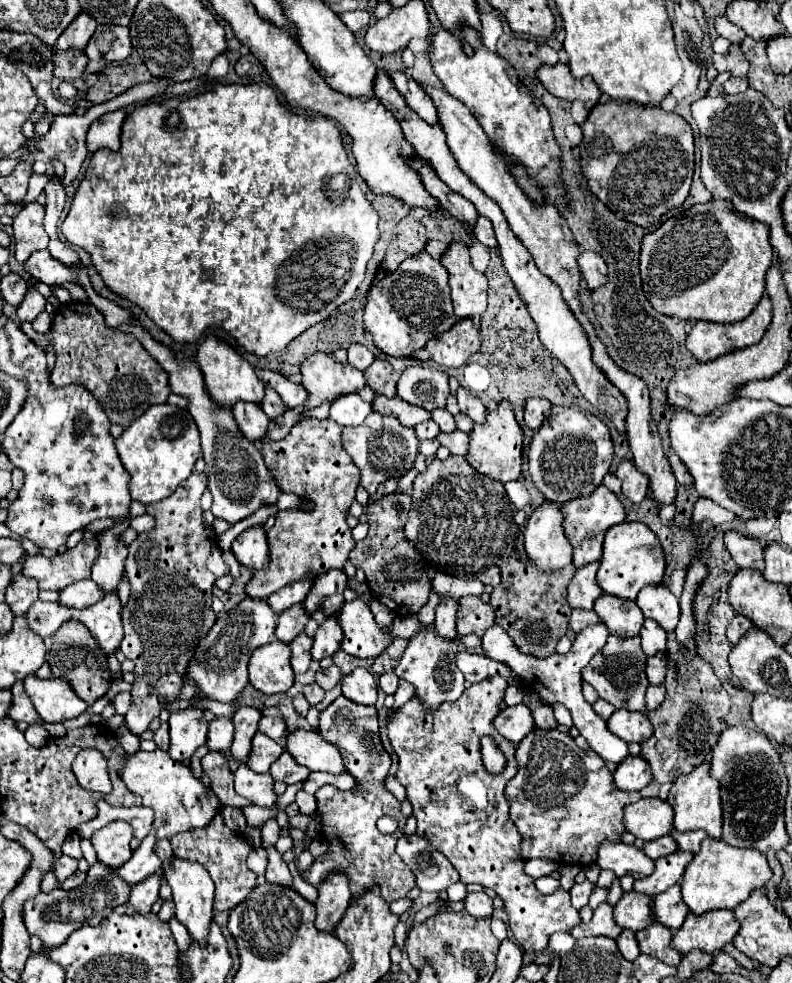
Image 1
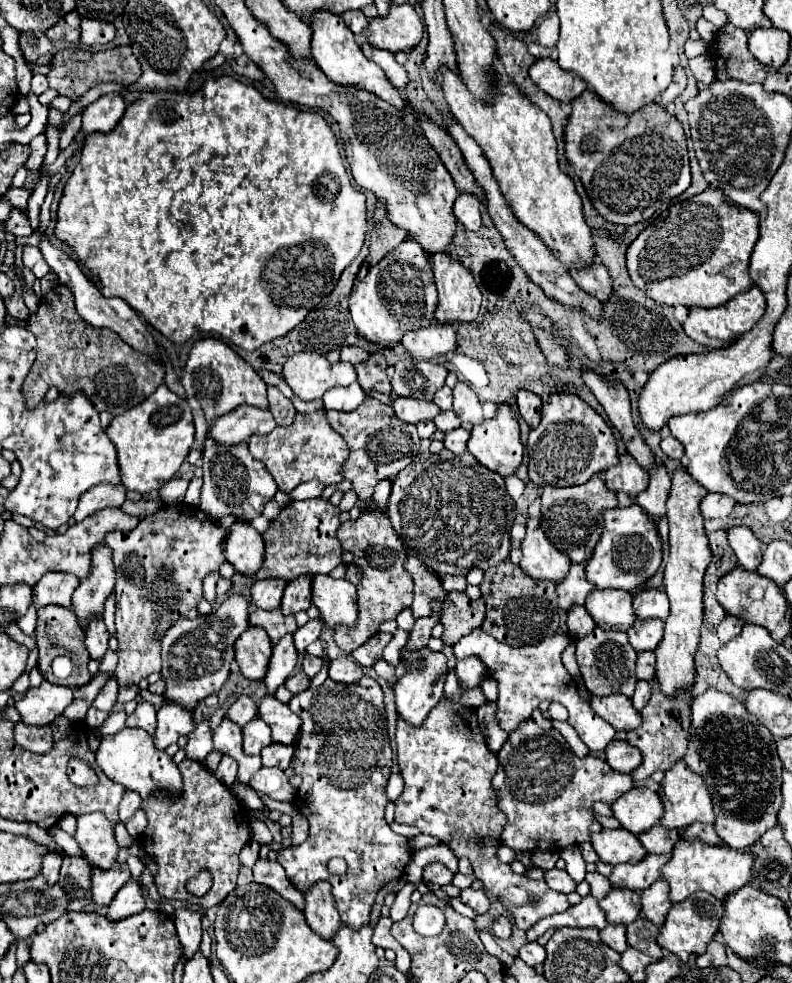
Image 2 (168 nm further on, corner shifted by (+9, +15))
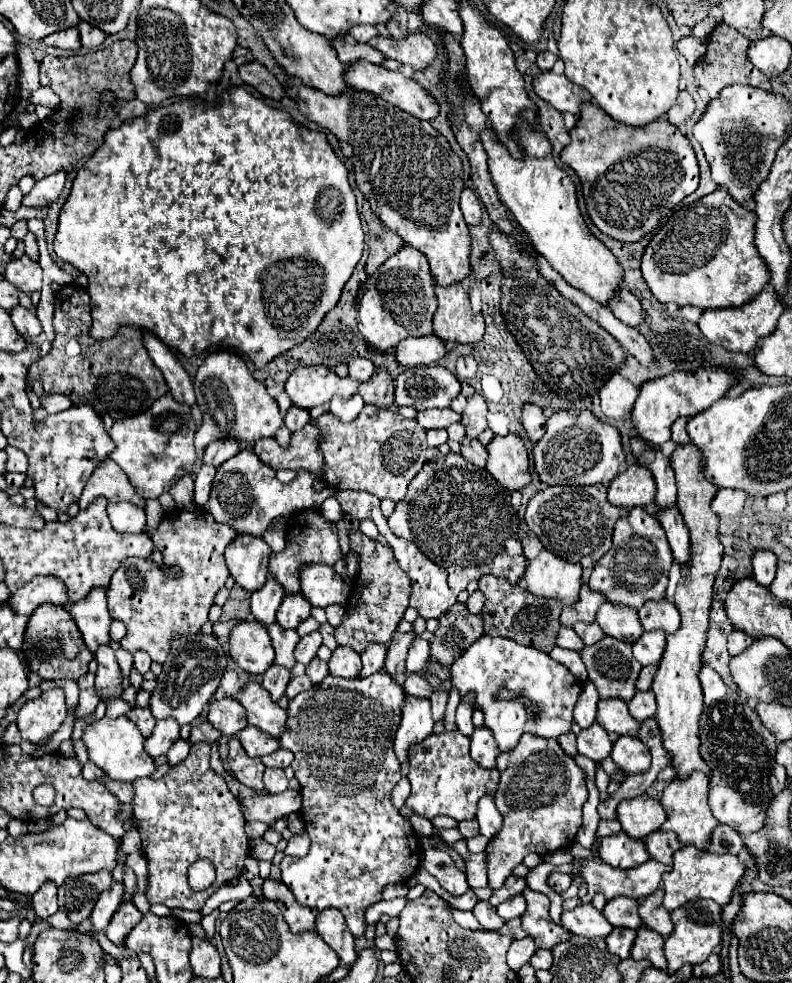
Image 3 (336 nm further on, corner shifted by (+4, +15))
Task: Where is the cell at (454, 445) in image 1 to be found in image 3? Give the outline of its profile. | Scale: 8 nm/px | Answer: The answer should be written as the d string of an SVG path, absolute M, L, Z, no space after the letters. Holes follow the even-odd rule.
M463 437L463 439L461 439L461 455L463 455L467 461L471 461L473 465L485 467L485 461L487 461L487 451L485 451L485 447L483 447L477 439Z

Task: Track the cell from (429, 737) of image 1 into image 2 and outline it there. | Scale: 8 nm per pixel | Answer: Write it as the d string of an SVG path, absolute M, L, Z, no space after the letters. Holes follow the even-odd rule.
M442 699L420 729L398 719L396 747L400 775L406 783L402 795L394 801L398 823L414 825L422 833L438 837L454 849L456 857L468 857L474 875L484 883L484 889L504 903L514 917L516 927L522 931L530 929L542 917L562 913L570 907L566 895L552 891L544 879L532 881L516 875L508 863L502 863L496 857L506 815L496 807L496 793L492 789L498 759L488 749L486 739L478 729L475 708Z

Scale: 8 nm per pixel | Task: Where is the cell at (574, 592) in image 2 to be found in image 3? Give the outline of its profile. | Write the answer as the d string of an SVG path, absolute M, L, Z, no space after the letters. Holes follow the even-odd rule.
M581 581L581 591L579 591L579 599L573 605L563 605L563 613L561 613L561 625L565 627L573 627L573 623L577 621L595 621L595 613L597 609L605 603L603 593L595 593L587 587L587 581Z

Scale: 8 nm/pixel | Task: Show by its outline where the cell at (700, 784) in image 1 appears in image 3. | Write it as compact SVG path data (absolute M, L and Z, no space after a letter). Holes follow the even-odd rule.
M693 771L691 777L681 779L675 777L665 789L661 797L661 805L667 811L667 821L663 823L661 831L675 831L679 841L683 845L693 845L697 849L705 849L709 845L711 831L719 825L707 805L707 793L709 793L709 779L701 771Z

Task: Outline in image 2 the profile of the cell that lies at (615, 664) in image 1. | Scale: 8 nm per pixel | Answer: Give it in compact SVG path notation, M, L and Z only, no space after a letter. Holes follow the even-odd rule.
M596 627L590 635L584 639L576 641L576 661L580 675L592 695L612 695L612 693L622 693L626 697L632 697L634 685L636 685L636 673L634 673L634 663L636 663L636 651L628 645L626 633L616 633L616 631L604 631Z

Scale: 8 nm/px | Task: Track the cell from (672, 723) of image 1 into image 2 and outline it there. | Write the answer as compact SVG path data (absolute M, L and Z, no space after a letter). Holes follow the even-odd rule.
M652 681L652 697L648 705L640 711L642 725L628 733L628 743L636 745L642 751L642 765L634 769L634 773L630 775L632 781L644 781L654 771L668 771L676 761L680 761L686 755L690 705L692 705L692 699L686 693L680 693L678 697L662 697L658 683Z

